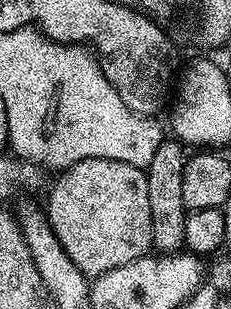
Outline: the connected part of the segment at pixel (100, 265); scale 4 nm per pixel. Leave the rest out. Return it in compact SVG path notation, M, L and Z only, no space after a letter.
M84 159L78 163L72 163L66 167L64 171L56 176L57 184L49 191L49 207L47 206L47 218L51 229L55 233L55 237L59 241L59 245L63 245L63 249L67 253L67 257L71 257L71 261L75 261L75 265L85 274L86 277L96 277L107 273L111 269L119 269L119 265L127 265L136 259L142 259L150 254L152 243L152 225L150 198L147 197L147 177L146 172L135 165L127 165L127 161L111 161L110 159Z

